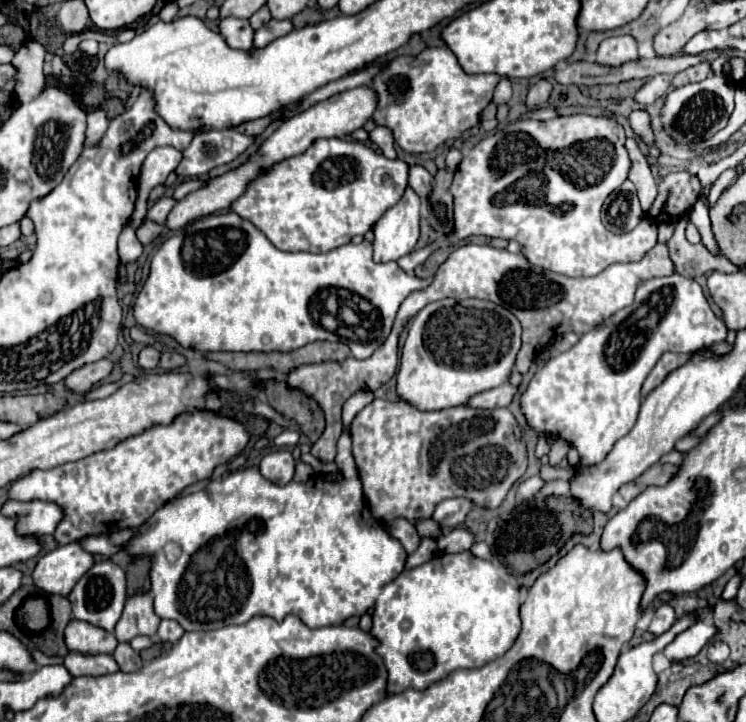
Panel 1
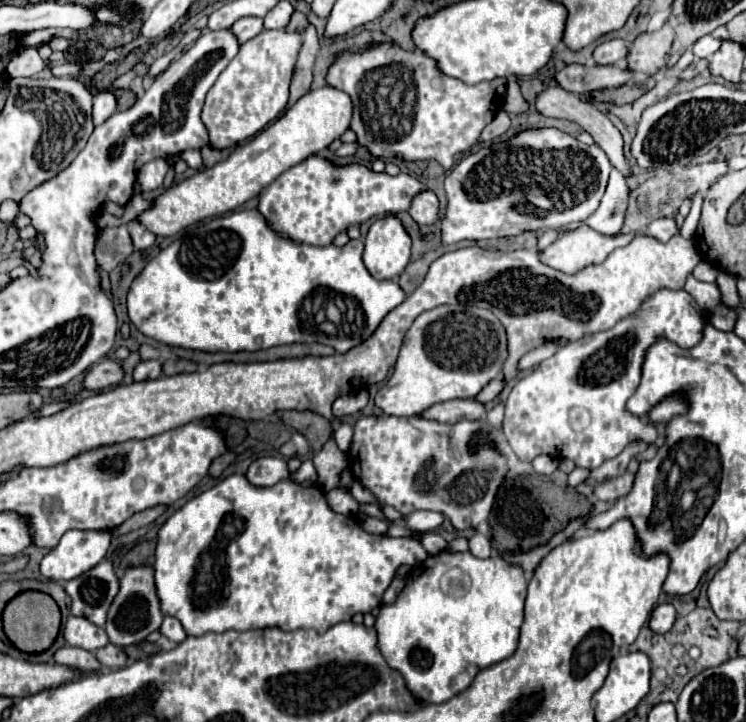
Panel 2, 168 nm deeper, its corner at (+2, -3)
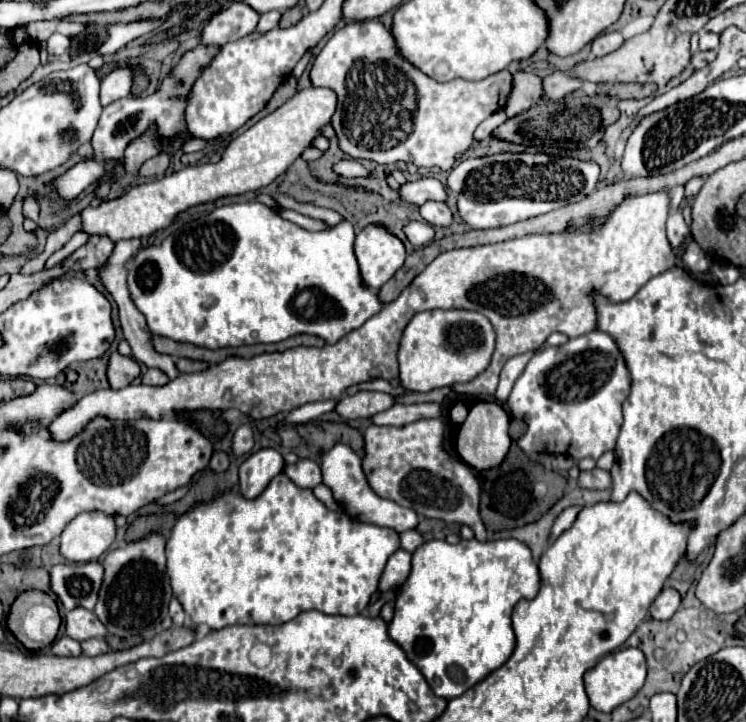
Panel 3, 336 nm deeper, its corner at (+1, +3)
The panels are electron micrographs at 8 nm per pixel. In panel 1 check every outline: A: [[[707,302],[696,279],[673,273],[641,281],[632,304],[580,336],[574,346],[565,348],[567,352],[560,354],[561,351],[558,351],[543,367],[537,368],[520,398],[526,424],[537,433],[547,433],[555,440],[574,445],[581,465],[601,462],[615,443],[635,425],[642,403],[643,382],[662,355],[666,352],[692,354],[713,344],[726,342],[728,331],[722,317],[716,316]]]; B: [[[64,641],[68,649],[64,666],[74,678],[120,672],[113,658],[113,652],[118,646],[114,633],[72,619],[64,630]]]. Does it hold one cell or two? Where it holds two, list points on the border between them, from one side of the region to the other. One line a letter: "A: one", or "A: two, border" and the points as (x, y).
A: one
B: two, border (68, 651), (78, 651), (86, 654), (109, 653), (112, 655)

